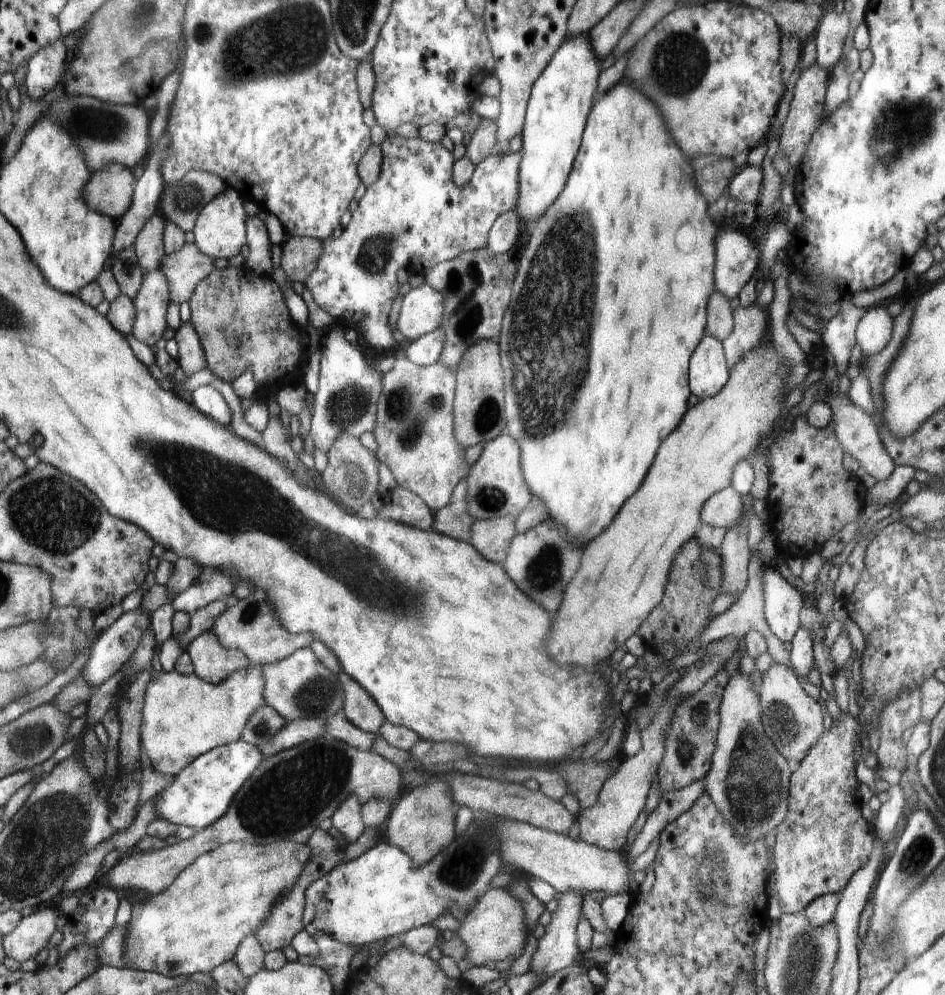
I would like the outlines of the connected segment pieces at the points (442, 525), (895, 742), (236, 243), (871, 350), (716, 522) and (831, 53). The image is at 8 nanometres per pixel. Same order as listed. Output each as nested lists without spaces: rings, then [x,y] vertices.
[[[463,478],[451,494],[450,502],[433,513],[432,531],[449,535],[462,542],[470,542],[471,527],[476,522],[467,503],[467,478]]]
[[[903,689],[899,697],[887,703],[879,715],[880,745],[877,751],[881,768],[906,769],[907,747],[902,745],[902,734],[921,722],[920,689]]]
[[[226,188],[202,209],[201,216],[197,218],[196,226],[192,230],[194,244],[210,258],[228,260],[236,256],[246,244],[247,224],[248,219],[241,195],[234,189]]]
[[[879,306],[867,309],[855,328],[855,339],[863,357],[876,354],[890,342],[893,326],[887,309]]]
[[[734,487],[723,488],[707,498],[701,510],[704,525],[733,529],[743,519],[743,498]]]
[[[845,10],[823,13],[812,38],[816,39],[816,63],[830,71],[842,59],[849,29],[849,14]]]

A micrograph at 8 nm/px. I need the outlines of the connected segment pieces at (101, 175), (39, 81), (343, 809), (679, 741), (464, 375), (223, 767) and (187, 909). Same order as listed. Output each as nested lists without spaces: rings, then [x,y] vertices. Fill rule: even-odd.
[[[112,164],[94,174],[86,188],[86,202],[98,210],[98,214],[109,214],[110,218],[122,218],[133,204],[134,176],[121,164]]]
[[[58,41],[40,48],[29,60],[24,85],[30,98],[40,100],[54,89],[56,83],[60,80],[65,58],[64,43]]]
[[[356,795],[350,796],[348,800],[342,802],[331,817],[332,826],[344,836],[347,844],[358,840],[364,832],[365,826],[361,819],[361,806],[360,799]]]
[[[720,671],[706,681],[706,684],[703,684],[694,696],[683,699],[676,709],[672,726],[666,733],[665,758],[658,767],[660,788],[663,791],[680,790],[694,781],[704,779],[710,770],[720,724],[719,706],[728,681],[729,674]]]
[[[479,340],[470,346],[456,368],[457,390],[453,400],[453,419],[457,441],[465,448],[488,442],[505,432],[505,374],[501,363],[501,347],[497,342]]]
[[[242,740],[209,750],[181,770],[174,783],[154,797],[159,818],[197,829],[213,825],[228,812],[238,790],[252,778],[264,756],[258,746]]]
[[[229,842],[224,845],[217,846],[216,849],[208,853],[204,853],[198,857],[192,865],[187,866],[174,880],[168,889],[163,890],[157,895],[149,896],[144,904],[139,904],[135,908],[132,920],[127,924],[127,966],[125,968],[140,969],[143,971],[152,971],[166,975],[167,977],[179,977],[182,975],[193,975],[194,973],[210,973],[211,970],[217,968],[223,962],[235,958],[235,952],[240,941],[248,935],[255,935],[258,929],[265,924],[265,920],[273,913],[273,908],[281,902],[282,899],[289,897],[289,892],[297,885],[304,868],[308,865],[310,857],[313,856],[313,850],[307,845],[307,842],[300,844],[299,842],[282,842],[282,844],[268,844],[268,846],[254,846],[254,844],[244,844],[237,842]]]

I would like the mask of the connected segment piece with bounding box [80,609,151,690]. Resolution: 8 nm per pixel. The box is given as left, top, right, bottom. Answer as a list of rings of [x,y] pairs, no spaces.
[[[144,609],[124,611],[122,615],[106,630],[91,646],[90,659],[85,669],[80,674],[84,677],[93,690],[99,687],[105,680],[116,674],[124,663],[134,654],[142,640],[144,631],[151,628],[151,614]]]

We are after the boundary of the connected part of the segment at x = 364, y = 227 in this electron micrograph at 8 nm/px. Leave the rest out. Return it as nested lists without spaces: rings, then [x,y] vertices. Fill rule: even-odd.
[[[396,135],[387,137],[381,145],[382,154],[385,154],[381,176],[367,188],[358,202],[358,208],[345,222],[341,236],[322,241],[322,257],[318,259],[315,271],[304,286],[312,293],[318,310],[330,319],[346,310],[365,314],[370,336],[374,338],[370,346],[374,348],[374,352],[388,357],[387,354],[398,346],[388,324],[388,316],[391,316],[390,310],[398,292],[396,270],[408,266],[409,269],[429,271],[441,262],[452,260],[462,253],[486,248],[497,218],[509,210],[517,209],[521,186],[521,152],[493,152],[475,166],[472,178],[461,187],[452,176],[454,158],[440,141],[429,143],[419,136],[407,139]]]

